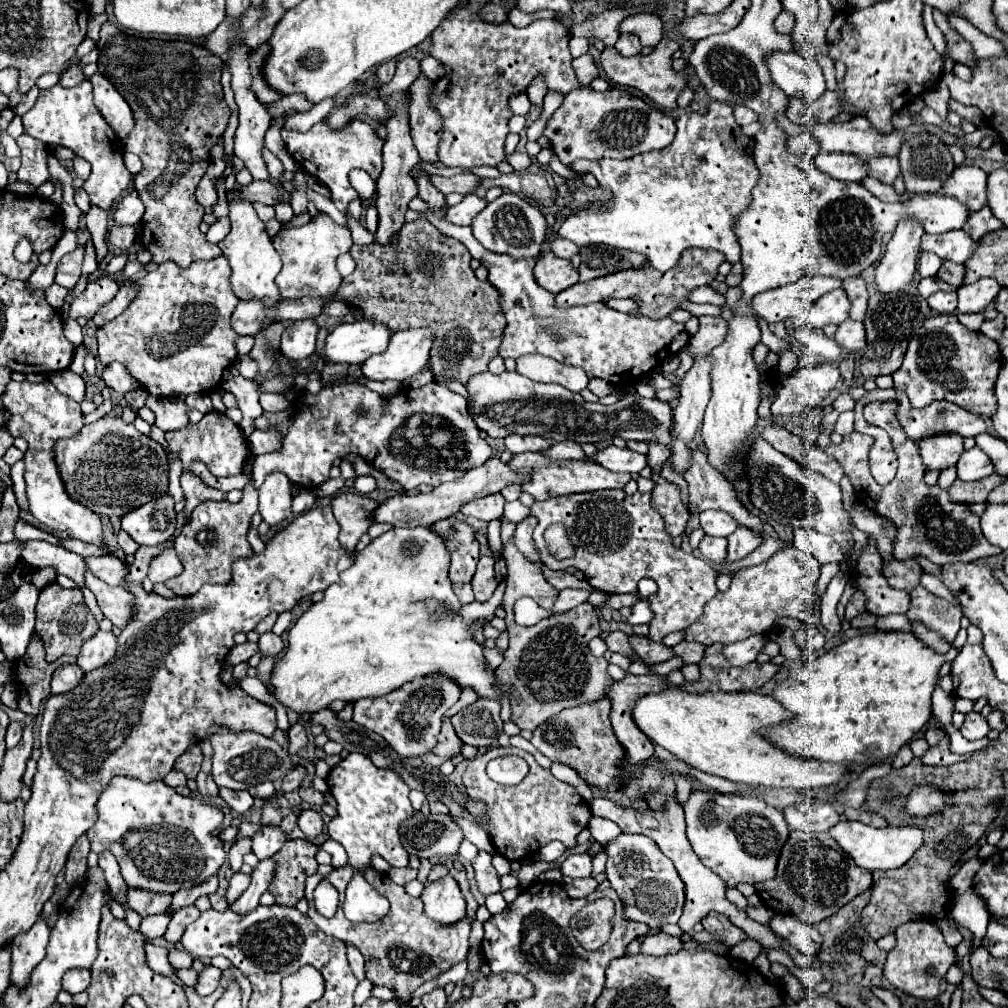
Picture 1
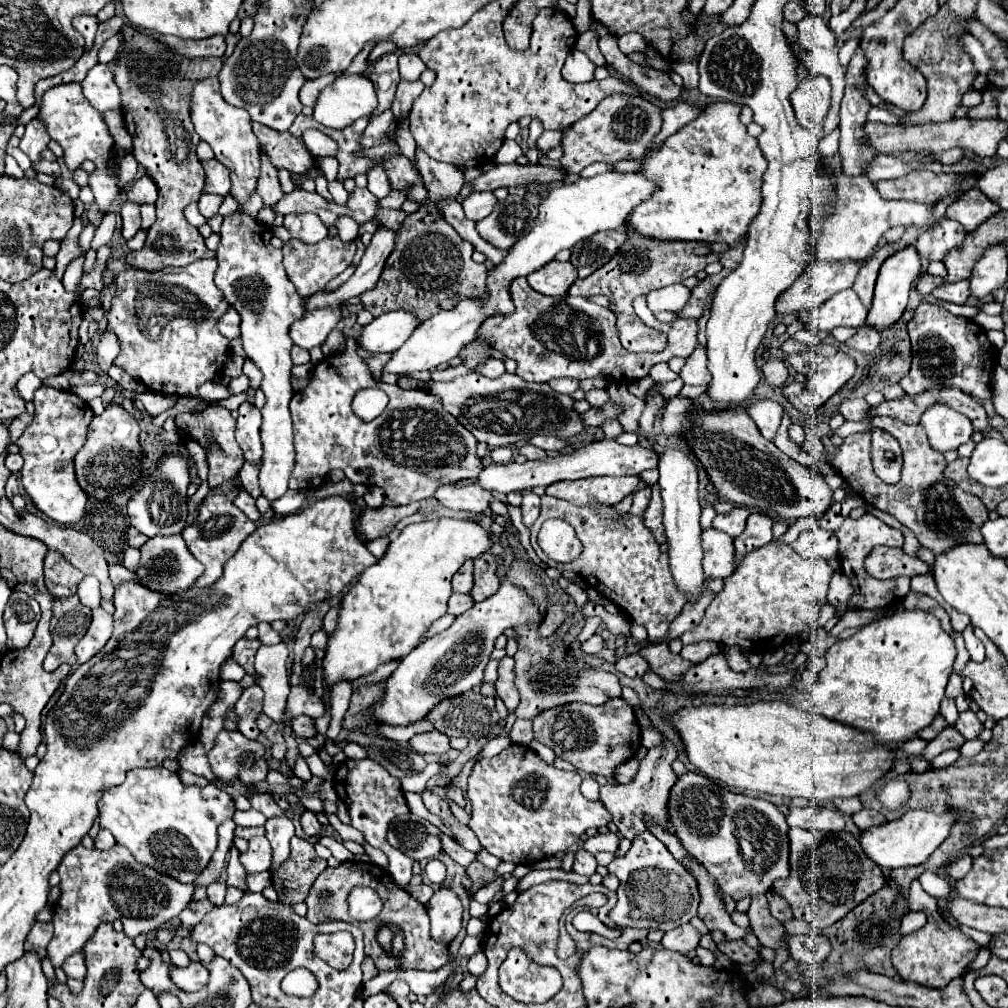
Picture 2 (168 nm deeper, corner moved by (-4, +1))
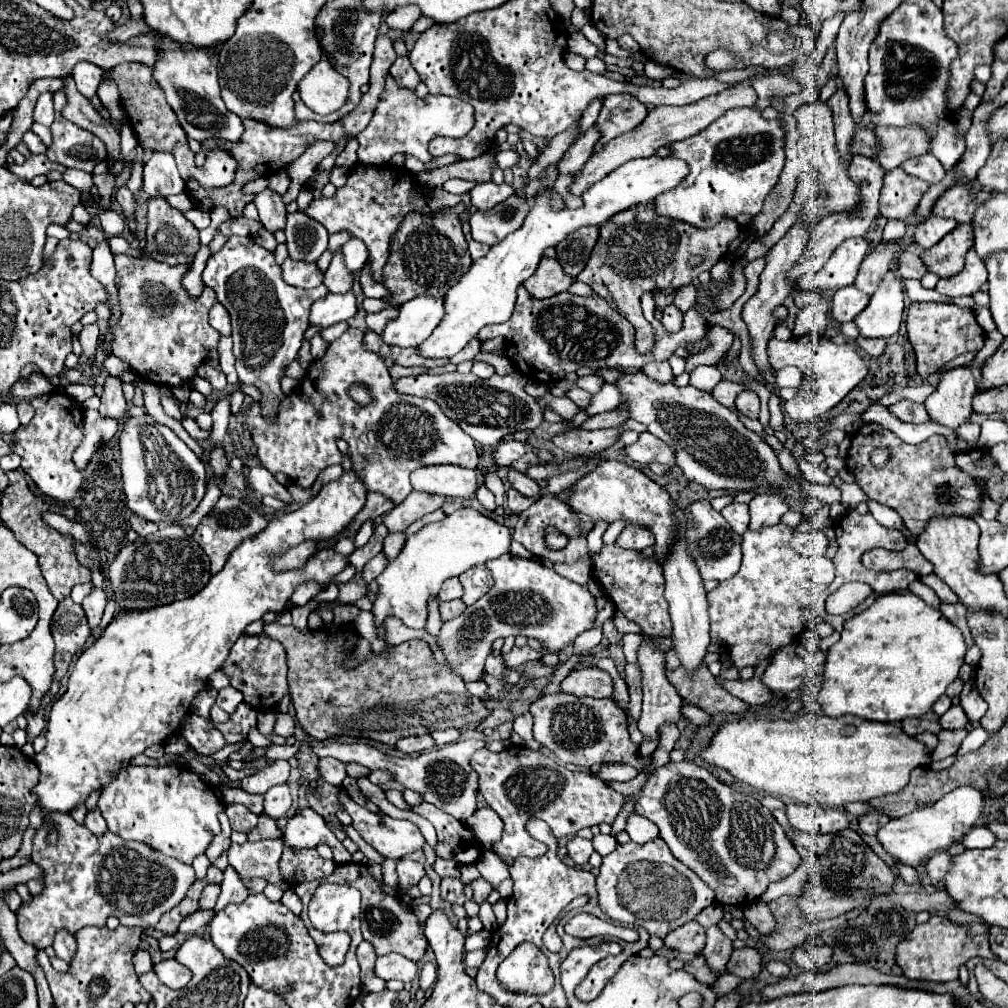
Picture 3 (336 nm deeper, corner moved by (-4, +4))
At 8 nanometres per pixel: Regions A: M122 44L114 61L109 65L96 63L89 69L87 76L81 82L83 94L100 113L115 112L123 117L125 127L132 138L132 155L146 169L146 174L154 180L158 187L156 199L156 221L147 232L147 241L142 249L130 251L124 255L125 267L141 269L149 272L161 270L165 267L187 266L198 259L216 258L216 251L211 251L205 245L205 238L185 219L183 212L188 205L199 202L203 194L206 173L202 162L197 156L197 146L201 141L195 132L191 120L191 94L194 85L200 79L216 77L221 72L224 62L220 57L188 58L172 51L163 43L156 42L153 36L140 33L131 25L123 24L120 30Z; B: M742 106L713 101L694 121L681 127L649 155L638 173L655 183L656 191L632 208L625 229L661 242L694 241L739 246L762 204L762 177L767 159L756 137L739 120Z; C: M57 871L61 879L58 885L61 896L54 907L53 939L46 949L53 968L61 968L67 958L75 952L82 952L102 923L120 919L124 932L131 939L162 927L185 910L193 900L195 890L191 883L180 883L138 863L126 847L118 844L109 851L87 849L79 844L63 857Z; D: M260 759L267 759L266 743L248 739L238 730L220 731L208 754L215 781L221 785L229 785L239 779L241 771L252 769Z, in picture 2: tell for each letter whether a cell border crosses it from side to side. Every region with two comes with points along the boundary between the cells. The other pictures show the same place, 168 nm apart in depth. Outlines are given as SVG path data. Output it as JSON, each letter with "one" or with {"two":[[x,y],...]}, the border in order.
{"A":{"two":[[109,65],[114,82],[120,93],[121,115]]},"B":"one","C":"one","D":"one"}

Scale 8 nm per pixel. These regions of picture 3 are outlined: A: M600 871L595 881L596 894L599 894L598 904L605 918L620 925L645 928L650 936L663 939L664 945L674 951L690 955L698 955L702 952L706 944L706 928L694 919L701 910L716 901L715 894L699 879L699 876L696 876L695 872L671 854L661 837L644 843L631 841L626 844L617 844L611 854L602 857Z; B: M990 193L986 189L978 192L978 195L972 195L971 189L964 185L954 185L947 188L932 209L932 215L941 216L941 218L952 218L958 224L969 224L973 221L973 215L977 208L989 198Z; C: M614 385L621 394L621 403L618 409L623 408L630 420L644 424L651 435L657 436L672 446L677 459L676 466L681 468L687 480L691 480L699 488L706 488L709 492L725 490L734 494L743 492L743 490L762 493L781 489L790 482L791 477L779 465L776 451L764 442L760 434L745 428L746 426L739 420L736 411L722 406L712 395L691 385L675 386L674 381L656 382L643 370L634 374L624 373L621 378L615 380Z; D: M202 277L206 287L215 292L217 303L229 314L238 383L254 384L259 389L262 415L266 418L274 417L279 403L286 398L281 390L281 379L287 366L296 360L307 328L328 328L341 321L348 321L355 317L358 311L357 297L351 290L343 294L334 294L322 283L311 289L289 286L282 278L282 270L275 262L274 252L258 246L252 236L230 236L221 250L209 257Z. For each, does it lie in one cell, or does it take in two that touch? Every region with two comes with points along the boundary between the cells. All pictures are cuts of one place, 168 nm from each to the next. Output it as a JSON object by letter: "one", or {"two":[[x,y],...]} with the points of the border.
{"A":{"two":[[693,920],[686,921],[679,927],[676,927],[663,939]]},"B":"one","C":"one","D":{"two":[[329,292],[310,307],[308,315],[310,325]]}}

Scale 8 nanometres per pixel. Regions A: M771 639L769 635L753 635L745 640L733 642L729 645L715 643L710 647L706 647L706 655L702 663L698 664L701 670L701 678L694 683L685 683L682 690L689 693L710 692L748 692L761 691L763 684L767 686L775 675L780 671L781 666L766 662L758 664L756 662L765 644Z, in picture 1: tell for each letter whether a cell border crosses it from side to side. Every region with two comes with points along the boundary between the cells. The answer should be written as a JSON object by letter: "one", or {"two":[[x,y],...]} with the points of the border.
{"A":{"two":[[723,645],[720,653],[733,665],[744,665],[755,660]]}}

